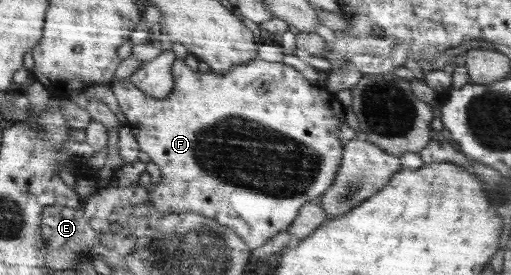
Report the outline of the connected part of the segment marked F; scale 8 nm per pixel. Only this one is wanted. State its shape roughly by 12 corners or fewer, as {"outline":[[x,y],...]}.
{"outline":[[283,62],[112,83],[153,203],[250,250],[335,184],[336,93]]}

